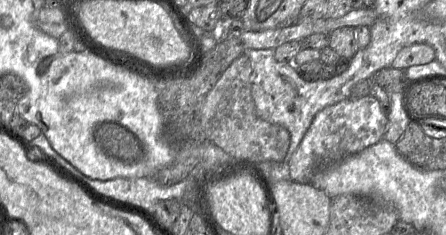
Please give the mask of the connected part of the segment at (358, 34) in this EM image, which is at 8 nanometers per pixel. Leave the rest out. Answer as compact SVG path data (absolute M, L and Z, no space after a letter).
M341 26L329 34L329 46L341 58L351 59L360 49L365 49L371 39L369 27Z

